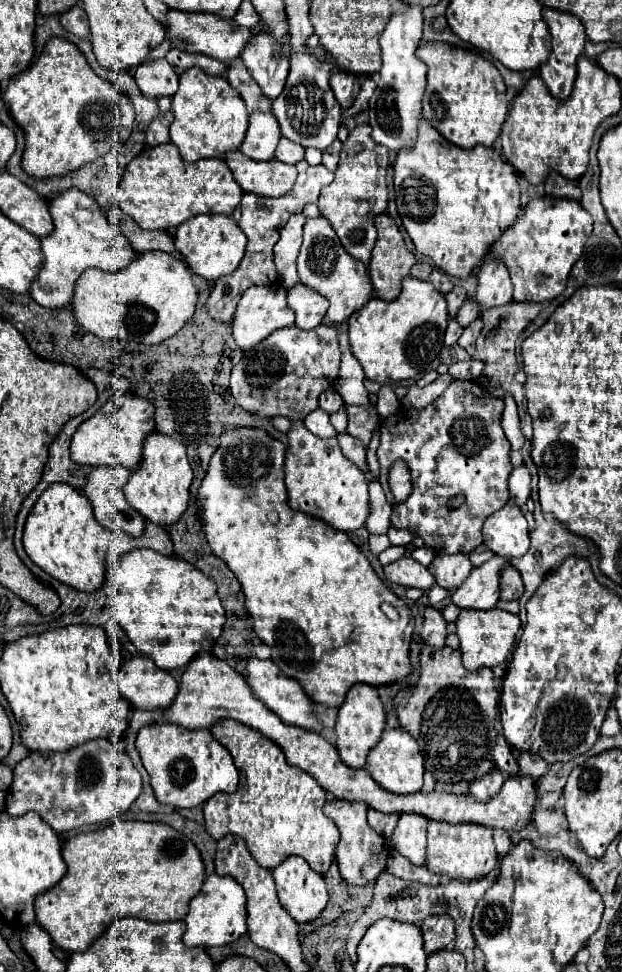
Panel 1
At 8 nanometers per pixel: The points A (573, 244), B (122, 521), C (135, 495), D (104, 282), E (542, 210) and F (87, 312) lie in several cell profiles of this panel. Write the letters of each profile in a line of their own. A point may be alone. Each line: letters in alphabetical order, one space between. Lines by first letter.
A E
B
C
D F

